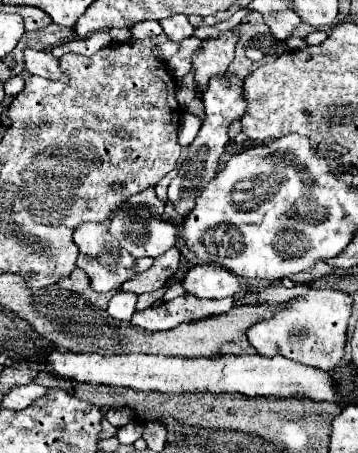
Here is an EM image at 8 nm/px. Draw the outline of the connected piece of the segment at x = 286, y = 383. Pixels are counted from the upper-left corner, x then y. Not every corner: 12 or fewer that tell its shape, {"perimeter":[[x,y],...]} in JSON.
{"perimeter":[[51,350],[65,380],[161,394],[301,394],[337,402],[327,372],[287,358]]}

